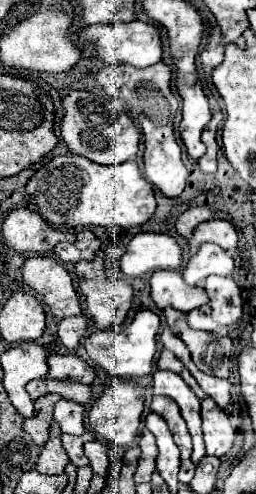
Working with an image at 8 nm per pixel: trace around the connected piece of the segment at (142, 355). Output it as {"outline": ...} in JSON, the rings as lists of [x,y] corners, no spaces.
{"outline":[[[139,311],[135,319],[127,325],[127,331],[95,331],[85,339],[87,355],[93,363],[101,365],[111,375],[121,379],[135,379],[151,373],[155,357],[155,335],[159,331],[159,317],[153,311]]]}

